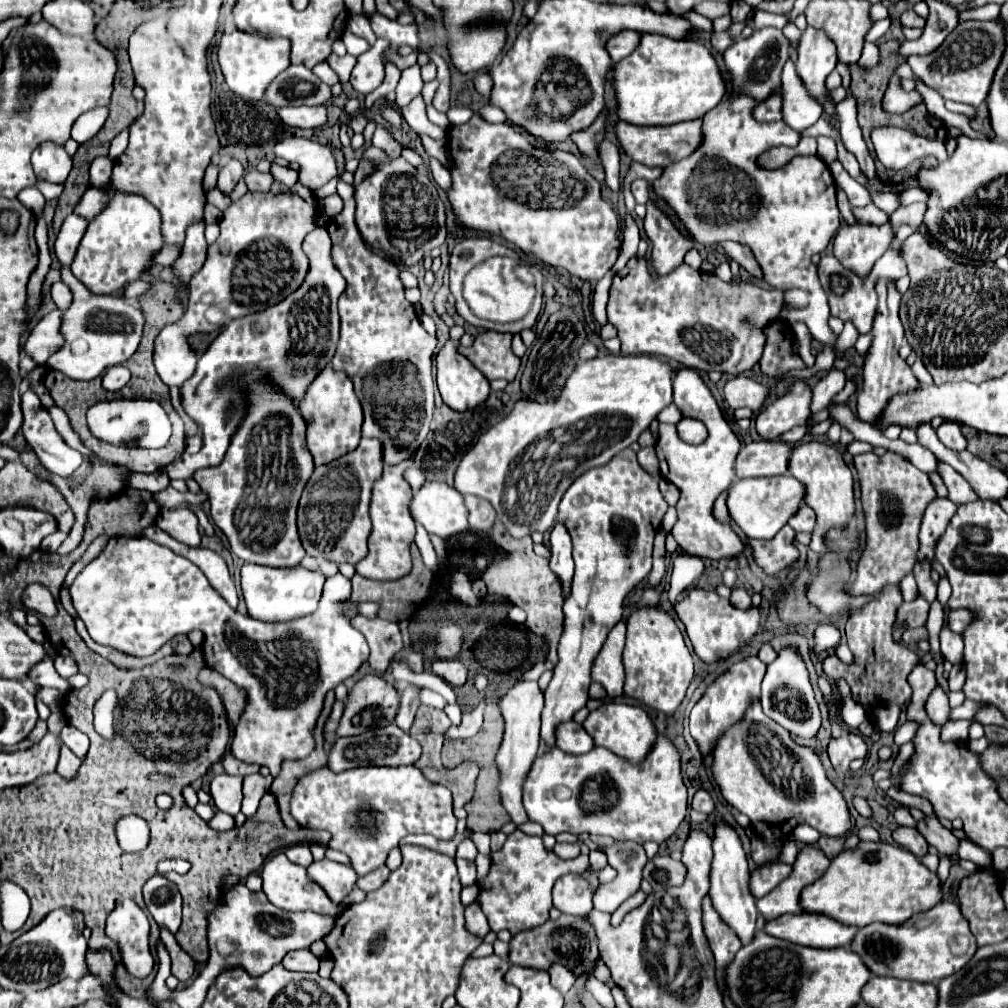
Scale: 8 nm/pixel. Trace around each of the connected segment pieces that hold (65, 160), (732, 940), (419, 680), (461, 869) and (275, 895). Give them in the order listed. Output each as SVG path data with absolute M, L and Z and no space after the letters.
M39 144L31 154L31 164L37 174L37 180L47 180L61 184L71 172L71 156L61 144Z
M709 896L703 898L703 930L709 940L711 950L715 954L719 988L725 990L723 970L729 964L729 960L735 956L735 952L741 948L741 940L739 940L739 936L735 936L735 932L731 932L731 928L723 922L723 918L719 914L715 914L715 908L713 908Z
M424 671L420 674L415 673L413 682L409 683L416 684L420 687L426 687L439 693L443 698L446 698L448 703L454 704L457 701L457 696L453 688L441 677L433 674L432 672Z
M457 858L455 864L457 864L458 874L461 876L461 884L463 884L463 886L475 884L475 876L477 876L477 874L475 874L475 862Z
M283 852L273 854L265 866L263 866L263 892L267 896L267 900L271 900L271 904L275 904L277 908L289 910L289 912L299 912L299 910L311 910L311 912L319 912L319 914L329 914L329 916L337 916L341 914L341 906L333 904L327 894L307 876L307 870L303 866L295 866L293 862L287 860L287 856Z

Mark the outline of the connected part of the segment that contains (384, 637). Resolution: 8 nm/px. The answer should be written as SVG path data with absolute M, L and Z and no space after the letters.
M357 616L351 622L351 626L357 628L359 632L363 632L363 636L367 638L367 644L371 648L369 666L379 676L385 676L389 660L403 648L399 626L395 622L387 622L381 618L367 620L365 616Z

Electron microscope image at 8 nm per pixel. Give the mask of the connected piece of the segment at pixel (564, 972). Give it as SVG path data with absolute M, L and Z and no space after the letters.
M551 964L551 968L547 970L549 972L549 976L551 976L551 984L555 986L555 988L559 988L563 994L573 986L573 982L575 982L575 974L567 968L567 966L563 966L563 964Z

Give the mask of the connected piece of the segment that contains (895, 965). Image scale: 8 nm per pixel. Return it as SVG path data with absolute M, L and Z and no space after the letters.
M943 900L935 908L919 912L919 916L911 916L911 920L903 924L893 926L875 922L859 928L851 942L851 950L861 956L863 964L867 964L869 972L875 976L895 976L901 980L937 984L941 978L961 970L971 960L977 946L959 906Z

